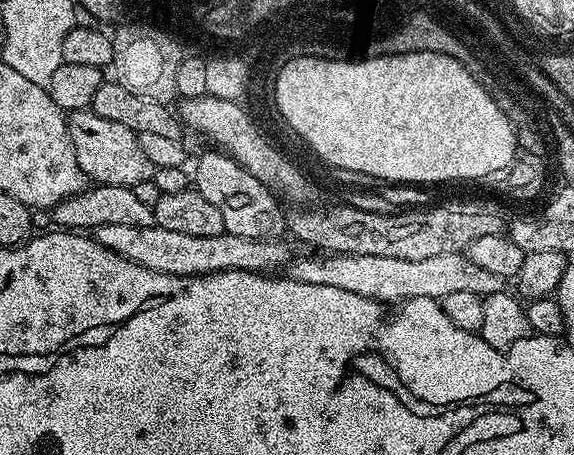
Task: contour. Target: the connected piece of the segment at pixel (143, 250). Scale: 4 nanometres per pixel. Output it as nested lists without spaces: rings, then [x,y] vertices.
[[[158,224],[149,226],[101,226],[94,229],[93,238],[101,246],[105,246],[145,266],[149,270],[157,270],[174,276],[207,276],[211,272],[263,272],[267,268],[275,270],[278,264],[286,265],[289,260],[287,248],[282,239],[254,240],[241,238],[237,234],[222,232],[212,236],[197,234],[180,234],[173,230],[160,228]]]

